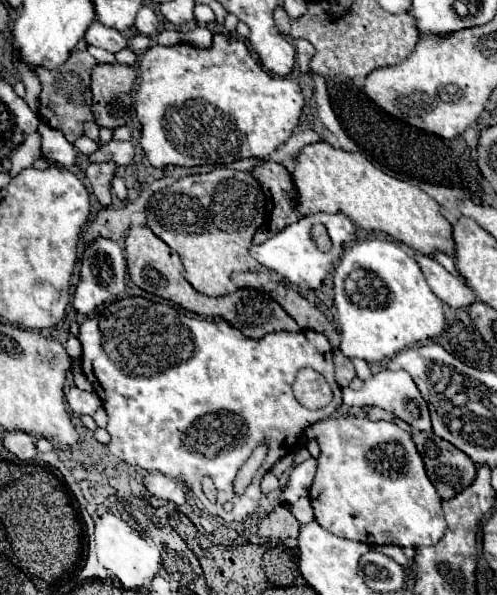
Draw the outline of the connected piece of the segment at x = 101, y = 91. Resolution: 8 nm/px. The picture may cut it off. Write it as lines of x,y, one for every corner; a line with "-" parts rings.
95,65
91,73
93,115
99,127
117,129
129,123
133,113
131,89
137,79
133,67
127,65

